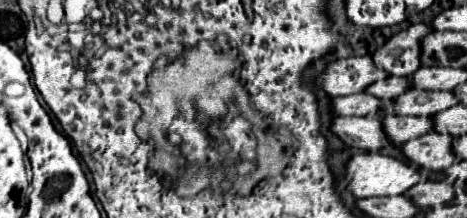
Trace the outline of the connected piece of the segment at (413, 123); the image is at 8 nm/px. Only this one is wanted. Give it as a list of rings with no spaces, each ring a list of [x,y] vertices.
[[[386,116],[384,130],[388,134],[388,140],[394,144],[404,144],[412,138],[424,136],[434,130],[434,120],[428,116]]]

